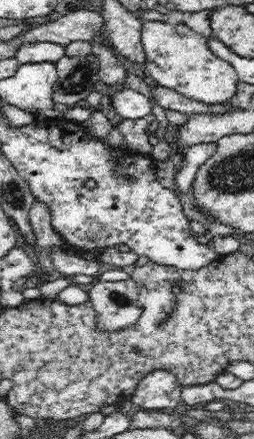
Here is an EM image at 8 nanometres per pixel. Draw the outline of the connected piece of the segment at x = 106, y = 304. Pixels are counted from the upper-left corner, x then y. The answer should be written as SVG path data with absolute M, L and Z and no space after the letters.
M95 280L89 291L89 301L95 307L97 328L116 330L135 325L142 315L139 307L139 286L127 281Z

